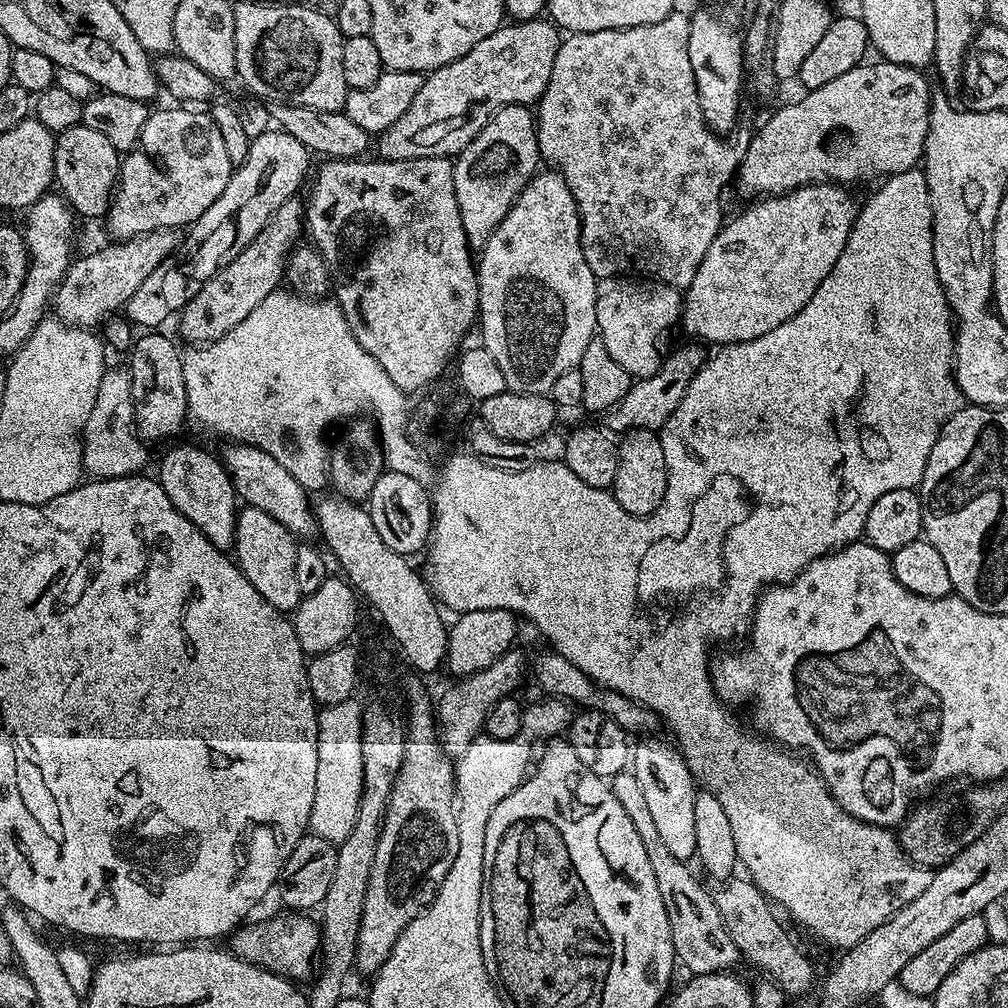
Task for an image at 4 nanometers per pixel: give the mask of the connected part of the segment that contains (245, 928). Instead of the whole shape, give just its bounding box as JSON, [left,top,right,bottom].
[231,914,320,982]

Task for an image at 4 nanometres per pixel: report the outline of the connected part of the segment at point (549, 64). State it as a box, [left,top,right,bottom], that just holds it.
[379,18,561,160]

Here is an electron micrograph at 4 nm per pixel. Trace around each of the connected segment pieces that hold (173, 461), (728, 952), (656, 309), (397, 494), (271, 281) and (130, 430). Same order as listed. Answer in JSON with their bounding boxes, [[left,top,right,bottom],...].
[[158,444,238,552],[610,771,742,976],[596,274,682,378],[366,470,434,558],[179,198,305,346],[82,378,148,480]]

